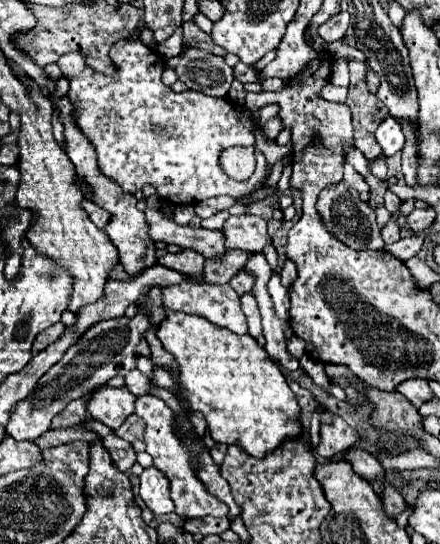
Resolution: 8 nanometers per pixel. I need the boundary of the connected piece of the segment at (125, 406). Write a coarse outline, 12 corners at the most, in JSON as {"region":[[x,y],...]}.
{"region":[[100,387],[88,399],[88,415],[118,429],[134,413],[126,387]]}

